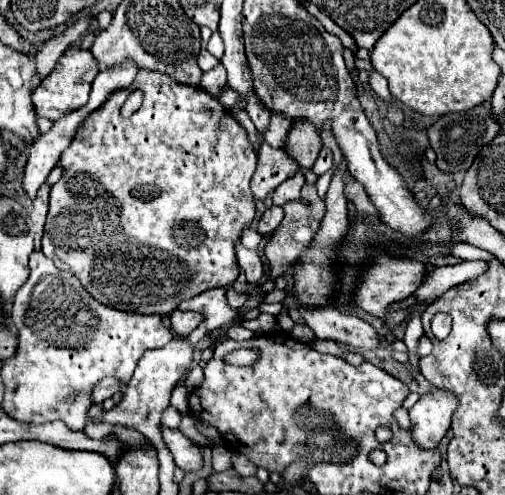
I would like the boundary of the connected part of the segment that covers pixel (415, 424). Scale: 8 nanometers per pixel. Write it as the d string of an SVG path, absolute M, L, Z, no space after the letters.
M434 389L416 401L410 409L412 435L420 447L438 447L440 439L450 429L454 411L458 409L458 397L446 389Z

